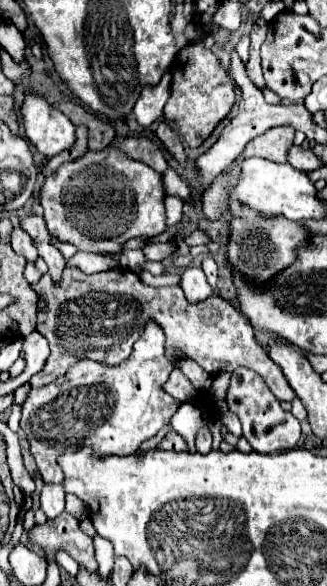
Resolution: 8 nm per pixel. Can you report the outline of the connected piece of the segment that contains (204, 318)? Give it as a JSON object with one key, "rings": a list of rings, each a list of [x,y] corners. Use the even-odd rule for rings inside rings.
{"rings":[[[65,266],[59,284],[55,284],[49,274],[41,276],[35,292],[43,296],[47,304],[39,312],[37,332],[49,340],[51,356],[47,358],[43,370],[31,378],[29,384],[33,388],[65,376],[67,370],[81,358],[103,362],[109,366],[121,364],[125,358],[129,358],[133,342],[143,332],[143,326],[149,320],[155,320],[165,330],[167,358],[171,360],[171,364],[175,364],[183,356],[193,358],[211,376],[219,372],[233,372],[237,366],[245,366],[263,376],[263,380],[279,400],[291,402],[295,398],[295,392],[283,376],[281,368],[255,340],[255,330],[251,322],[245,318],[243,312],[235,310],[221,296],[209,296],[203,302],[189,304],[179,286],[147,286],[127,268],[113,268],[99,274],[83,274],[75,266]],[[95,292],[101,292],[105,296],[105,310],[103,298],[97,302],[97,308],[89,300],[87,310],[69,310],[73,302],[83,300],[85,296],[91,296]]]}

